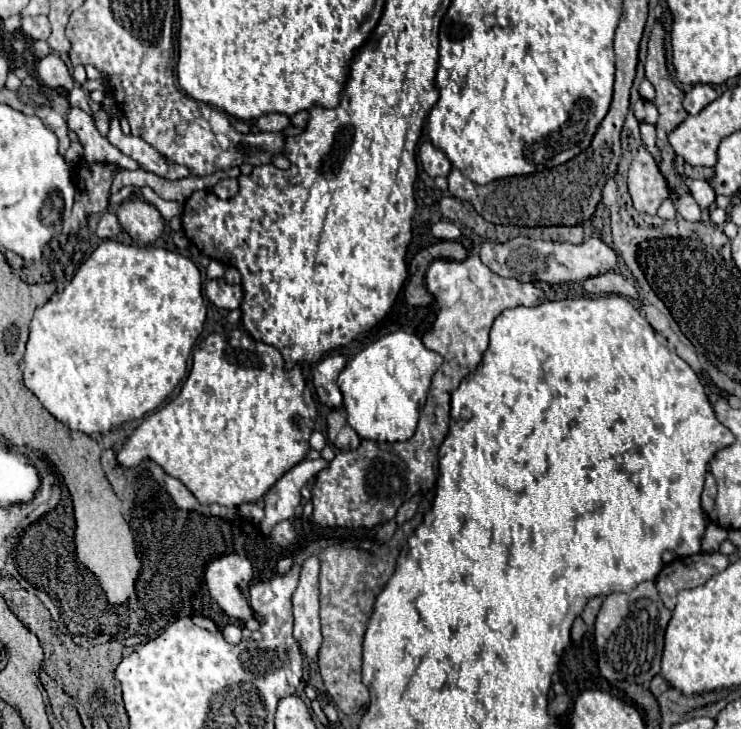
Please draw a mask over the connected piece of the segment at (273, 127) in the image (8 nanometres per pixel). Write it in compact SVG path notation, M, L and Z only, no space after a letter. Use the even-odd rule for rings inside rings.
M266 114L256 120L256 126L260 132L280 132L288 126L288 116L284 114Z

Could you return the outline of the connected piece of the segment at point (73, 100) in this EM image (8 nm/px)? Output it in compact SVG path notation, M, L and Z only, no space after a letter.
M75 86L68 94L68 99L72 107L81 108L85 112L89 113L90 116L94 114L88 104L88 93L85 92L81 87Z

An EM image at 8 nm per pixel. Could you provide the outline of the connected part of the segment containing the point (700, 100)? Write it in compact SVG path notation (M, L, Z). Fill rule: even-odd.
M692 86L688 92L686 92L686 98L684 98L684 108L688 114L698 114L702 108L706 108L712 100L716 100L718 94L714 90L714 86Z

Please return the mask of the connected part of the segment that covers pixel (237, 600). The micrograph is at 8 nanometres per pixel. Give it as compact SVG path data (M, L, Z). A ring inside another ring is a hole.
M226 554L206 568L206 586L218 606L232 618L248 620L254 616L244 592L252 580L252 564L246 556Z

